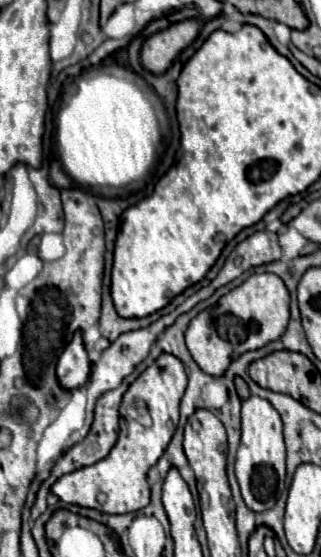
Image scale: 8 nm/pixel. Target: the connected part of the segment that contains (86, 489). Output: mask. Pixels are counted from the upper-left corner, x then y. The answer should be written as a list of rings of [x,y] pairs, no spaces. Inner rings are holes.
[[[162,352],[156,362],[152,366],[148,366],[134,384],[130,384],[130,388],[124,394],[122,400],[122,430],[118,436],[118,442],[114,444],[112,452],[86,468],[74,470],[70,474],[64,474],[62,478],[58,478],[58,482],[52,486],[52,492],[68,502],[68,504],[78,504],[78,506],[86,506],[86,508],[96,508],[100,510],[100,504],[96,500],[98,492],[108,494],[108,502],[102,506],[102,512],[106,514],[126,514],[126,512],[136,512],[140,508],[144,508],[150,502],[150,486],[146,482],[146,472],[150,470],[150,466],[154,466],[158,462],[158,458],[164,454],[176,424],[178,424],[178,404],[180,398],[186,390],[186,372],[182,362],[172,356]],[[132,400],[142,400],[150,412],[150,426],[142,426],[138,420],[130,418],[126,414],[126,408]]]

